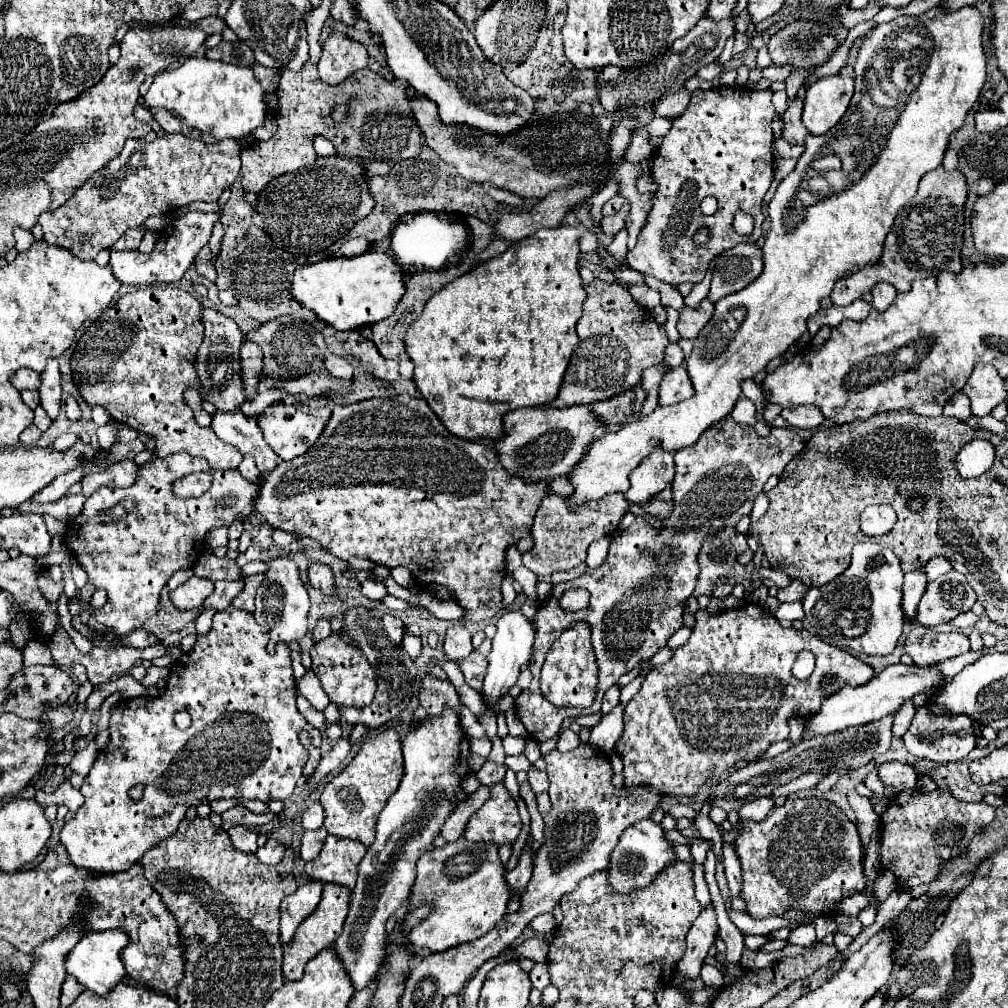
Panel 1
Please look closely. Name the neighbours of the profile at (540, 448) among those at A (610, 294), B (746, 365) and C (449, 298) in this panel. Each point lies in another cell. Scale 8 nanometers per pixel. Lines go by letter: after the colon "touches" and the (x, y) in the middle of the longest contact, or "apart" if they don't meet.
A: touches (569, 406)
B: touches (587, 450)
C: touches (509, 412)

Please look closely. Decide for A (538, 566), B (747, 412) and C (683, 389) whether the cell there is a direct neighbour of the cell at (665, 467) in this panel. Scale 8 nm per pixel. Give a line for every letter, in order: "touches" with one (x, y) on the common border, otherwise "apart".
A: touches (625, 499)
B: apart
C: apart

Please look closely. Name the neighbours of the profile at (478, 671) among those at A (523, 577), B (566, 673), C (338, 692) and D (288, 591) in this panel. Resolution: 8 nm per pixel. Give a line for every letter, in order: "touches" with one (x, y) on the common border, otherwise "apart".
A: apart
B: apart
C: apart
D: apart

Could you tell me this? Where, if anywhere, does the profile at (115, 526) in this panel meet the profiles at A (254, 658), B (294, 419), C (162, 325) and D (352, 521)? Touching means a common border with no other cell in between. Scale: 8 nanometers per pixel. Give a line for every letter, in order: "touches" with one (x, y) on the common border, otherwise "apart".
A: apart
B: apart
C: touches (198, 456)
D: touches (257, 494)

